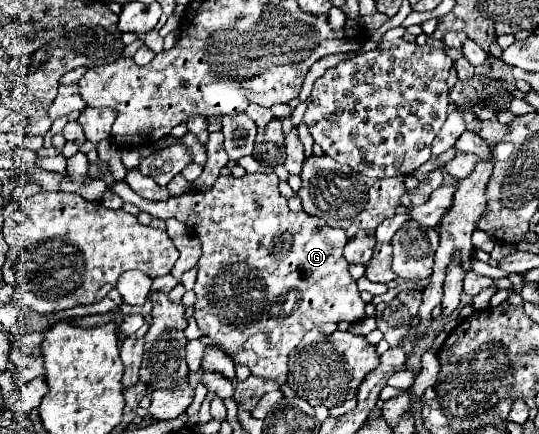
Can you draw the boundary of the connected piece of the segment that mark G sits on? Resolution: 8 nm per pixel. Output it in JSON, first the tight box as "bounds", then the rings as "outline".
{"bounds":[109,173,365,385],"outline":[[[247,173],[241,179],[233,175],[219,177],[207,193],[189,191],[183,197],[171,197],[169,201],[159,203],[139,197],[125,181],[113,181],[109,191],[119,195],[125,203],[137,205],[139,211],[145,211],[151,217],[189,221],[189,217],[199,215],[195,221],[191,219],[195,235],[203,243],[203,255],[197,265],[197,283],[193,287],[197,295],[193,317],[203,335],[211,337],[235,365],[247,365],[255,377],[273,379],[279,385],[285,385],[287,357],[315,323],[355,323],[365,317],[365,303],[359,297],[355,279],[349,275],[349,263],[343,257],[343,247],[347,243],[345,231],[333,229],[323,219],[307,215],[305,211],[291,211],[287,199],[279,193],[279,177],[275,173]]]}

